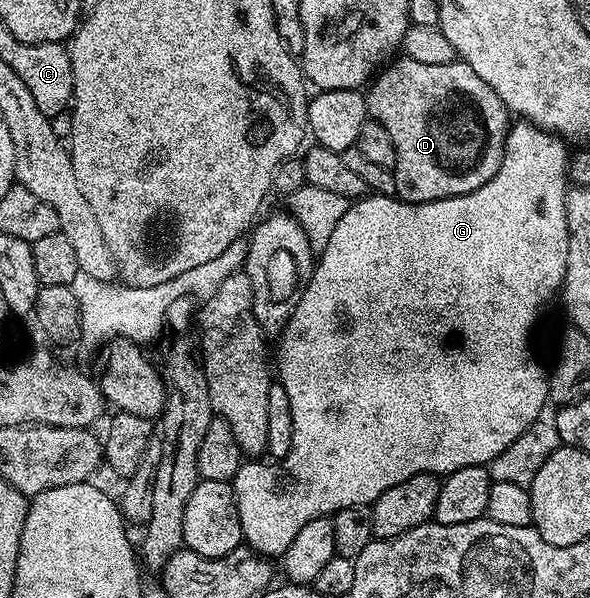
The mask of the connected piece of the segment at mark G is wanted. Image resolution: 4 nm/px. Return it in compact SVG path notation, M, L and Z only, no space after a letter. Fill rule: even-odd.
M518 120L511 125L506 134L504 158L500 160L500 168L496 168L496 176L492 176L492 180L488 180L488 184L476 188L476 192L468 192L455 198L441 198L435 202L403 202L397 196L371 193L369 196L351 201L347 205L344 216L340 216L340 224L336 224L328 244L317 255L312 276L306 280L306 287L300 296L300 304L296 304L284 332L276 342L276 345L278 345L276 378L277 381L282 383L284 392L288 392L288 402L292 404L292 448L288 448L288 456L270 464L274 466L265 466L264 463L258 462L262 460L243 461L242 467L239 468L238 475L234 477L232 483L236 504L240 512L242 537L245 545L249 546L255 554L261 554L271 560L277 559L288 548L288 544L292 544L292 540L296 540L296 532L300 532L300 528L304 528L304 524L308 524L308 520L333 516L337 510L343 510L344 508L370 506L385 490L417 474L445 476L456 472L460 468L486 466L493 458L500 456L500 452L504 452L504 448L508 448L508 444L512 444L512 440L516 440L516 436L520 436L520 432L524 432L524 428L528 428L532 423L543 417L542 409L548 406L550 396L550 379L547 367L542 367L541 360L534 358L534 346L530 343L530 337L534 334L534 325L538 322L538 313L545 308L546 301L553 294L555 297L559 293L562 278L566 275L568 240L570 239L568 236L568 220L566 219L566 192L568 189L568 149L566 150L566 146L567 143L563 139L556 134L551 134L549 130L542 130L538 126L533 126L531 122Z

